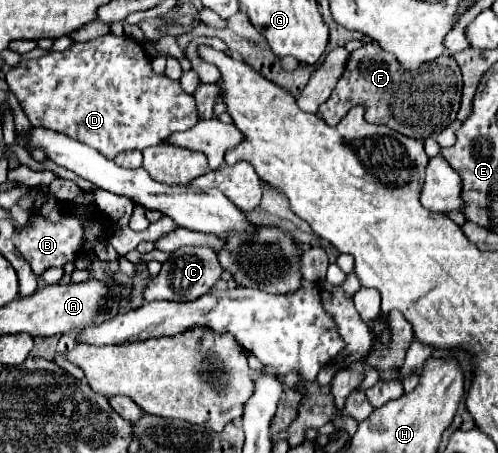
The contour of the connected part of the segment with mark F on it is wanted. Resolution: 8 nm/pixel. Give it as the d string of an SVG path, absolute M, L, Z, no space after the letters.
M368 41L350 55L338 85L334 87L328 101L320 105L318 113L328 125L336 125L350 107L366 103L364 119L368 123L386 125L414 139L426 139L444 131L456 119L460 95L462 73L452 57L444 55L426 65L420 65L414 71L408 71L394 59L394 55L382 51L378 43Z

